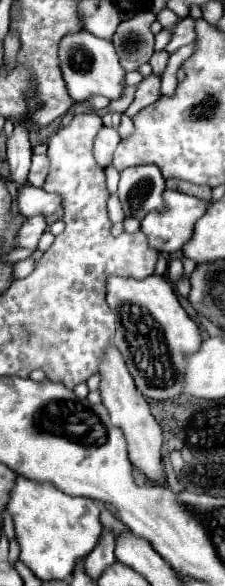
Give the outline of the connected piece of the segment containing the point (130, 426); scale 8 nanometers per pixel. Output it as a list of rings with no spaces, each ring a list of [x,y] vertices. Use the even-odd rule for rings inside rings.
[[[108,346],[106,354],[100,362],[100,396],[102,396],[102,404],[106,406],[112,424],[122,428],[126,440],[128,440],[128,458],[132,462],[132,466],[136,470],[140,470],[148,480],[156,482],[156,484],[166,484],[166,468],[162,462],[162,446],[164,446],[164,436],[162,436],[162,428],[156,422],[156,418],[150,412],[150,404],[144,400],[144,396],[136,390],[134,380],[130,376],[130,372],[126,370],[126,364],[122,362],[122,354],[118,354],[116,346]]]

